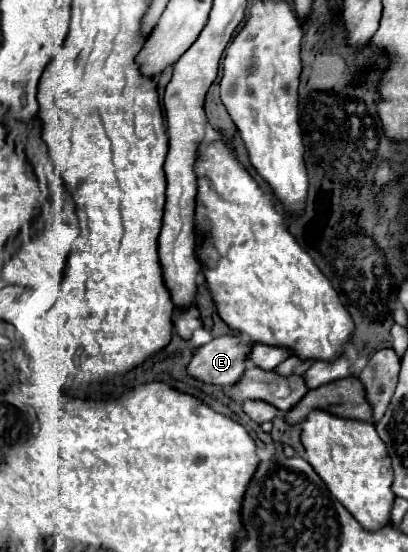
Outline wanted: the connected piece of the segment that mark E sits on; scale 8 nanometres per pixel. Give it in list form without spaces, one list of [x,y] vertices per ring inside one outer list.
[[[220,336],[212,342],[200,346],[190,364],[188,374],[216,386],[234,386],[236,380],[242,378],[248,362],[248,354],[252,352],[252,342],[242,344],[240,336]]]

